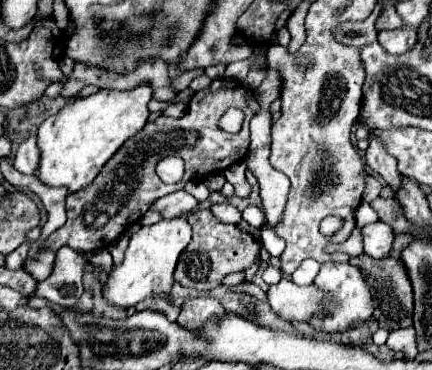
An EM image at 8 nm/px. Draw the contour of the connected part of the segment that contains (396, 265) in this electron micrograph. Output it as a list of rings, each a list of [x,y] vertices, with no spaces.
[[[356,255],[350,259],[354,267],[362,271],[366,277],[366,283],[372,291],[372,301],[374,301],[374,319],[386,327],[386,329],[400,329],[400,327],[412,327],[412,283],[408,277],[408,271],[400,259],[388,255],[384,259],[372,259],[368,255]]]

